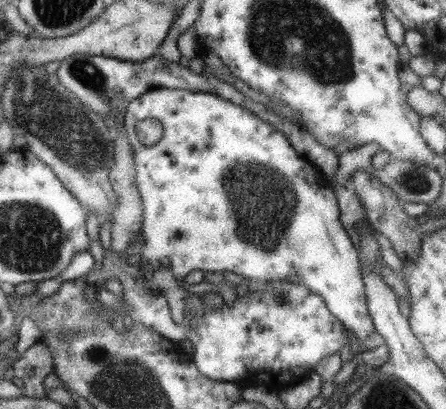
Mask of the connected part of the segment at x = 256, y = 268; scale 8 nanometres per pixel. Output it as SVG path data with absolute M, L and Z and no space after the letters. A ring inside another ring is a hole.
M152 88L139 98L131 100L127 106L123 119L129 144L132 148L133 160L135 168L135 186L140 194L141 202L143 202L143 220L141 234L144 240L145 249L142 254L145 256L146 248L153 248L153 252L157 254L157 258L162 258L174 277L181 281L191 270L201 270L203 273L207 271L232 271L233 274L239 274L243 280L256 280L258 282L276 282L286 280L287 282L296 282L308 288L311 292L318 294L328 308L329 313L339 320L345 329L351 330L359 342L362 342L372 332L374 332L373 323L366 307L366 298L364 295L364 282L360 272L360 256L358 250L353 247L351 240L342 227L339 220L339 207L331 186L327 184L327 180L319 171L311 166L308 161L297 154L289 141L273 126L259 120L247 110L235 106L231 102L223 98L219 98L216 94L196 93L183 89L171 88ZM145 118L153 118L161 123L163 127L162 137L159 142L153 146L143 146L137 140L135 123Z

